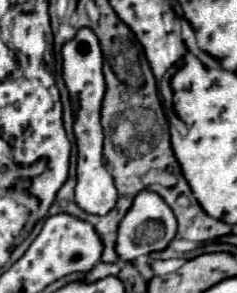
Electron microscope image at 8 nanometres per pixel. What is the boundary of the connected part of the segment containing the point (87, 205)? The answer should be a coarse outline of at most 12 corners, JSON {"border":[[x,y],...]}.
{"border":[[84,27],[62,47],[62,77],[80,97],[76,205],[106,215],[116,187],[102,161],[102,51]]}

